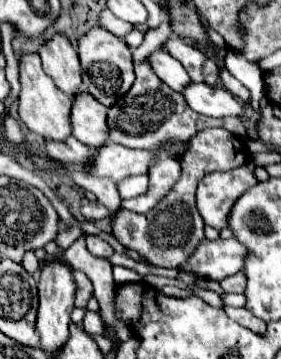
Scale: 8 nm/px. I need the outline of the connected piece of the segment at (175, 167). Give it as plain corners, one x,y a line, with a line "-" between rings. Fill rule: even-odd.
160,160
158,164
154,164
154,168
150,168
148,190
136,198
124,200
122,206
134,212
140,212
140,214
148,214
164,200
164,196
174,188
178,178
180,178
180,162

